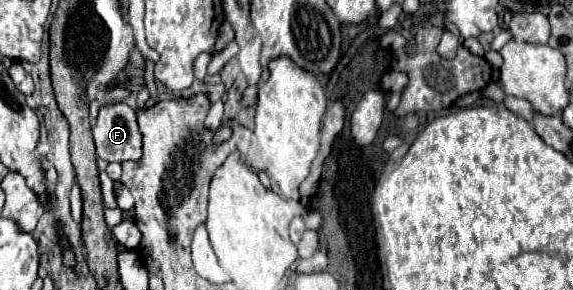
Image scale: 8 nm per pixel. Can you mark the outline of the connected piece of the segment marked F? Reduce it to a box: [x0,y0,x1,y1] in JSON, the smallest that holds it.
[94,101,142,163]

